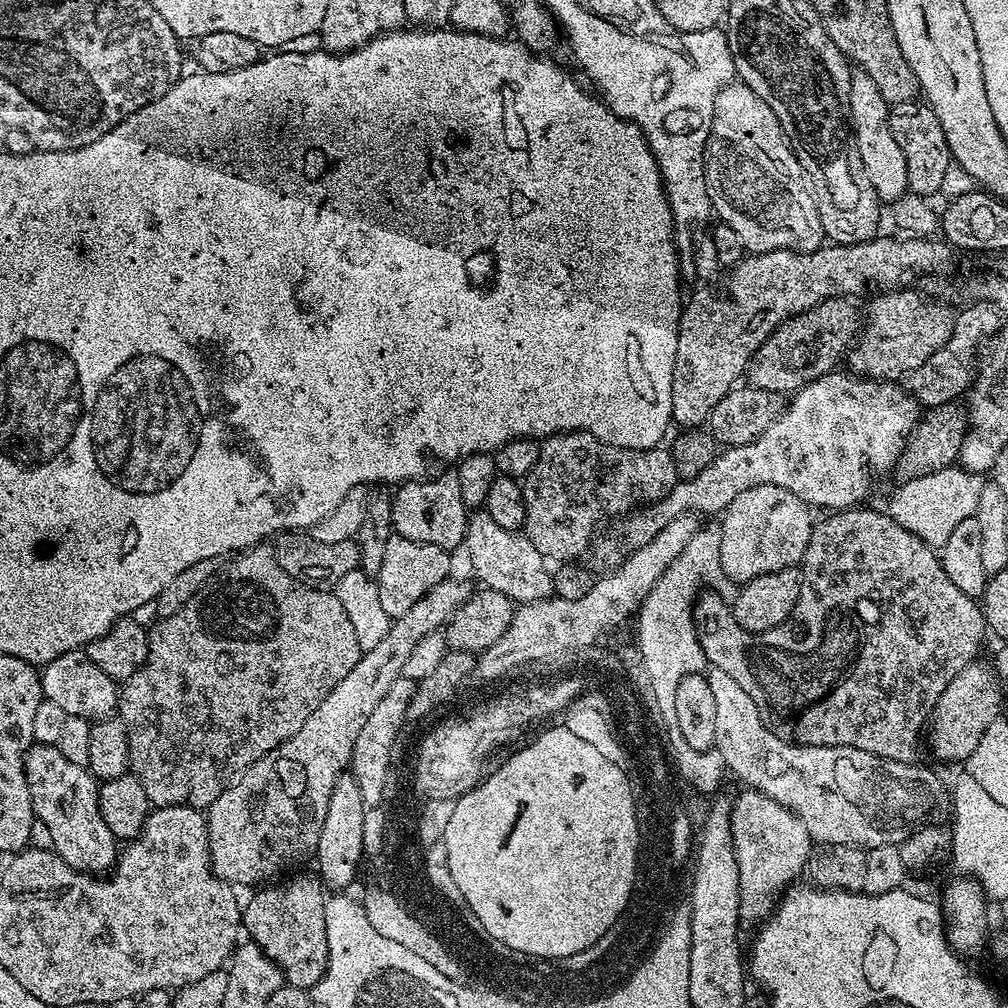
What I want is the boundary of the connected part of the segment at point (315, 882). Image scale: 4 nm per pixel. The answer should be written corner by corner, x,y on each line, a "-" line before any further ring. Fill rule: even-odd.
298,874
286,882
256,893
242,910
242,926
253,943
284,972
287,983
295,988
311,990
325,976
329,964
326,937
326,890
315,874

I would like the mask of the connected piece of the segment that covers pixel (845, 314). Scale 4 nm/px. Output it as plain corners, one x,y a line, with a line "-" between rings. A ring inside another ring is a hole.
835,296
810,310
806,310
797,316
791,316
785,324
780,325
772,335
766,338
764,347
752,357
752,363
748,365
746,380
751,387
770,390
781,394
795,394
799,388
805,388
810,382
822,378
828,372
837,367
836,364
847,357
851,347
856,343
862,331
862,316
856,313
856,308
851,299

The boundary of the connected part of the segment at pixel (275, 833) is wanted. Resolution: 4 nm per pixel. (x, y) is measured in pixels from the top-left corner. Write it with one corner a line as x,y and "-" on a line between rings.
449,578
438,582
438,586
414,602
406,614
395,617
389,623
386,638
382,638
374,650
361,655
354,670
350,670
350,674
346,674
346,678
342,678
342,682
338,682
338,686
334,686
334,690
322,698
322,706
318,706
318,710
306,718
302,730
298,730
294,738
270,750
270,754
250,765
229,783
226,790
222,790
222,794
218,794
216,801
206,809
206,819
212,873
219,880
225,880
233,886
256,884
283,868
292,868
303,860
311,861
315,857
318,834
322,834
322,822
326,822
326,806
330,806
334,782
338,782
341,774
351,765
352,751
362,734
362,726
370,722
370,714
374,714
386,690
390,690
390,686
403,677
406,658
410,658
414,646
418,646
418,638
426,638
426,634
441,631
448,619
468,601
469,595
470,587
464,580

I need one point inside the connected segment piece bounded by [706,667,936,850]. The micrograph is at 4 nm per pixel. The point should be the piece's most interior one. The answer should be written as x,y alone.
843,795

